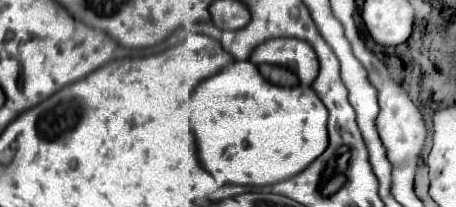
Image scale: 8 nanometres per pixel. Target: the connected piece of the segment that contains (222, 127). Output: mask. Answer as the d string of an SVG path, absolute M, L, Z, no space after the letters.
M232 61L228 67L224 67L220 73L208 77L208 81L202 81L196 87L196 93L190 97L188 101L188 121L192 125L192 133L196 137L196 145L198 145L198 157L200 163L204 165L204 169L208 169L208 173L212 173L212 177L216 177L216 181L220 185L232 183L232 185L272 185L284 179L294 177L296 173L304 171L316 157L320 157L324 153L324 149L328 147L328 111L324 107L324 103L320 101L320 97L306 85L296 85L296 87L280 87L280 85L272 85L270 81L264 81L264 77L258 73L256 65L252 65L250 61Z

